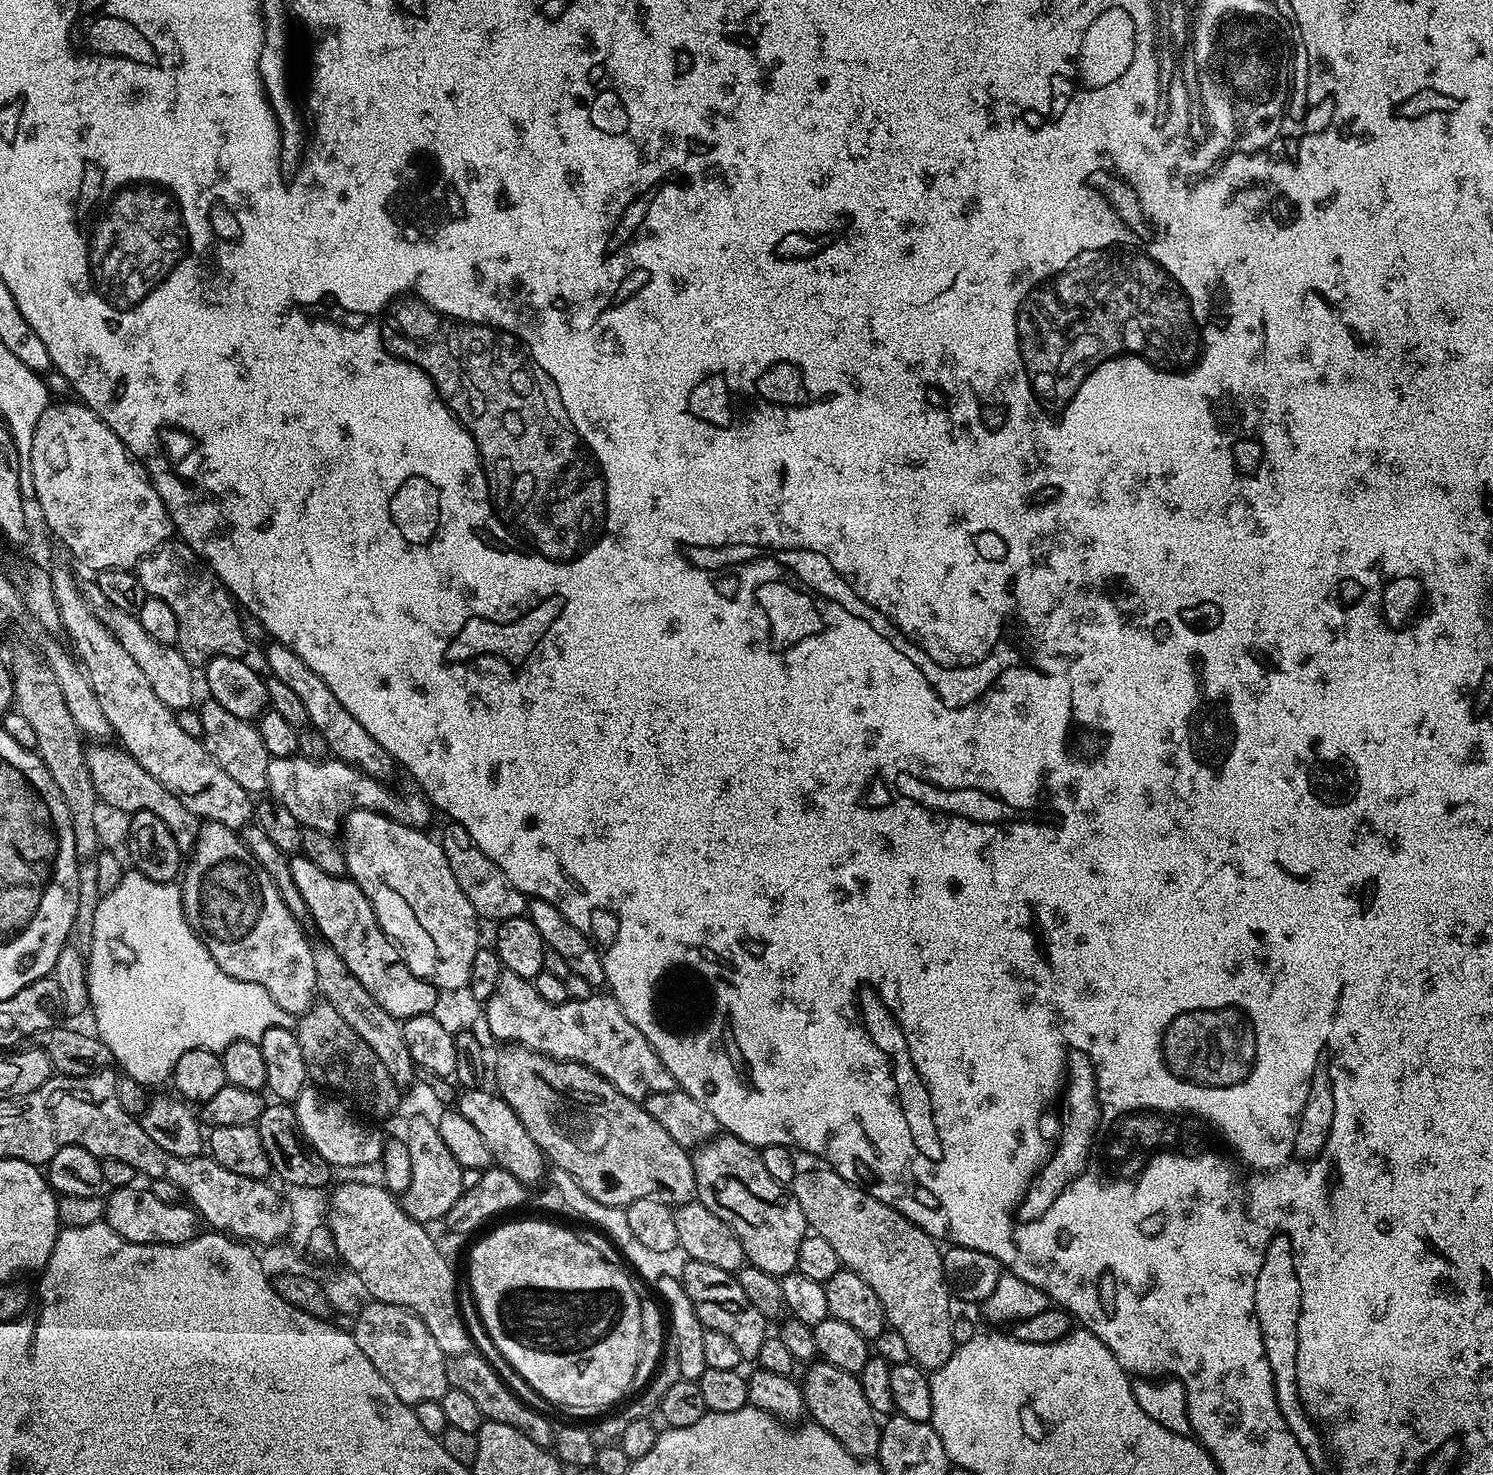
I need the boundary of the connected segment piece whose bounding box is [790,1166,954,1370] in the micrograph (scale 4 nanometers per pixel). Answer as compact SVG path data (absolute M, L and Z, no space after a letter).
M816 1166L820 1168L812 1168L809 1172L804 1170L797 1171L794 1182L790 1186L790 1194L798 1202L798 1206L802 1206L802 1214L808 1219L809 1229L815 1235L826 1238L826 1242L830 1242L830 1246L834 1246L841 1265L847 1271L858 1274L866 1282L866 1286L870 1286L870 1290L874 1290L874 1294L878 1294L878 1302L882 1302L884 1307L884 1319L890 1325L891 1331L902 1334L902 1338L906 1341L906 1347L909 1348L912 1360L919 1364L925 1370L935 1370L942 1367L952 1356L954 1347L952 1342L952 1322L954 1319L954 1311L952 1312L953 1297L948 1290L948 1283L944 1280L944 1257L942 1248L932 1237L927 1236L916 1224L911 1224L909 1220L898 1210L894 1210L890 1206L886 1206L882 1202L878 1202L878 1198L874 1198L869 1192L864 1191L859 1184L852 1184L846 1178L842 1178L837 1172L833 1172L827 1166Z

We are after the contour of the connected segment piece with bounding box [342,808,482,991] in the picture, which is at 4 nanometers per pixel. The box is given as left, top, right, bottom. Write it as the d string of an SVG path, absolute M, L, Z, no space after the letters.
M355 808L342 825L347 875L359 886L362 894L366 894L378 918L380 929L399 948L400 957L414 975L428 980L438 990L467 988L470 965L474 962L474 954L482 946L481 921L474 906L470 906L470 898L462 894L462 886L454 882L454 873L450 870L450 862L446 862L446 854L439 839L432 837L431 840L428 834L427 831L406 826L383 812Z

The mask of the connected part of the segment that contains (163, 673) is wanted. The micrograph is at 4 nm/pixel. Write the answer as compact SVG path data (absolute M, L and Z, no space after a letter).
M94 582L83 585L82 595L88 604L88 609L98 618L98 622L102 622L102 626L118 640L122 650L126 650L126 654L130 654L130 658L134 658L134 662L138 662L142 674L146 674L146 679L150 681L150 687L154 689L154 694L158 694L158 698L162 698L166 707L173 710L193 707L192 699L196 696L196 680L192 677L194 668L180 653L180 649L171 644L154 642L154 638L150 638L150 634L146 634L139 616L126 614L126 610L114 606L111 602L106 602L102 590L98 590L98 586Z

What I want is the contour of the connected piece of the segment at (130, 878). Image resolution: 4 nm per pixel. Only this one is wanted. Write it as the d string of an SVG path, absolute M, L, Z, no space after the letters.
M135 870L125 871L122 882L118 882L118 886L114 886L114 890L110 893L101 895L94 913L92 944L87 951L87 973L90 1016L96 1019L95 1035L99 1036L103 1044L108 1047L113 1061L117 1065L120 1063L119 1071L130 1077L131 1080L136 1080L145 1086L160 1084L163 1080L164 1083L171 1081L174 1066L178 1062L178 1058L182 1058L182 1054L186 1054L186 1050L205 1048L211 1052L221 1053L226 1046L230 1046L230 1042L239 1040L259 1042L266 1030L286 1028L290 1024L290 1013L282 1010L282 1006L278 1006L278 1002L274 1002L274 998L270 998L270 994L266 994L266 990L262 990L262 986L258 986L254 982L242 982L238 978L230 978L230 974L222 971L218 962L214 962L214 958L210 958L210 950L206 950L206 946L200 941L196 931L186 922L180 890L175 883L154 882Z

